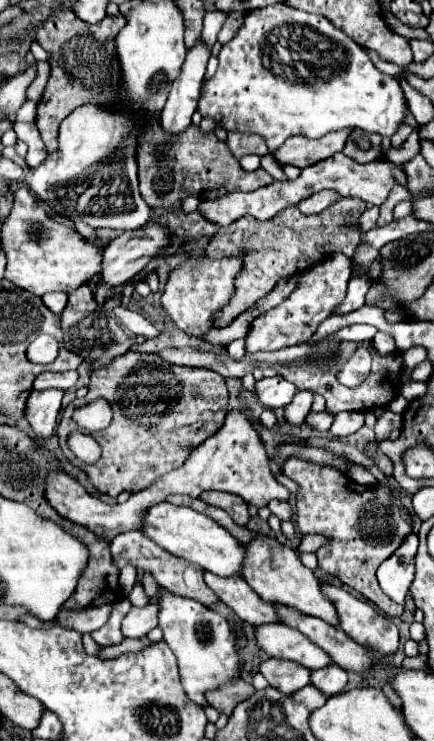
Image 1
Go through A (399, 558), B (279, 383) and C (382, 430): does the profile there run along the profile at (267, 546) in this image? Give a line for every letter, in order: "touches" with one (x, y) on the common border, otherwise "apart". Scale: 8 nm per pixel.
A: apart
B: apart
C: apart

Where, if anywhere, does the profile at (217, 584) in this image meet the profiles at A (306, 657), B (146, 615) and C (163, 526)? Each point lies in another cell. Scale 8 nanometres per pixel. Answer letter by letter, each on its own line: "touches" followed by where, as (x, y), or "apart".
A: touches (267, 623)
B: apart
C: touches (223, 576)

